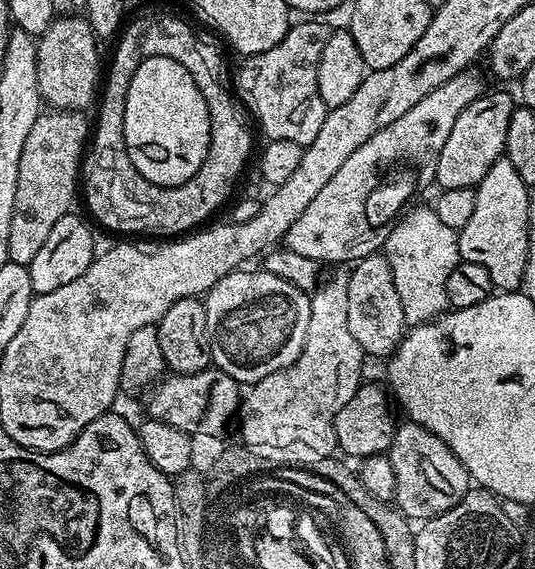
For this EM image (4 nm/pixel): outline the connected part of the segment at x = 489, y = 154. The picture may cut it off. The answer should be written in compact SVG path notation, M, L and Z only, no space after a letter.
M503 90L485 92L473 104L453 120L453 128L446 138L445 144L441 147L441 156L437 156L435 165L436 183L442 189L449 188L474 188L493 168L493 164L498 158L505 154L505 132L509 132L509 120L517 108L517 102L514 97L510 98Z

